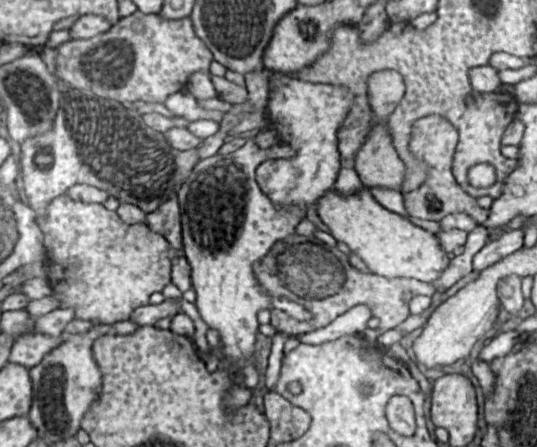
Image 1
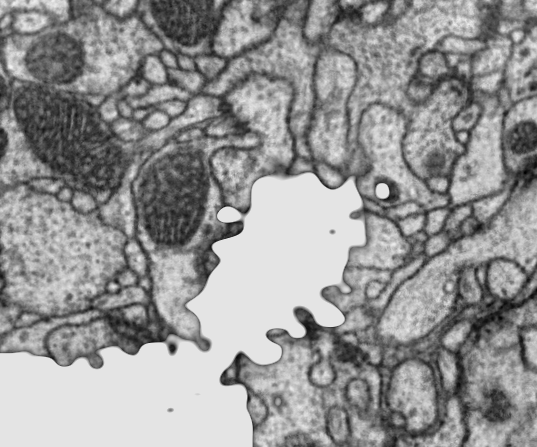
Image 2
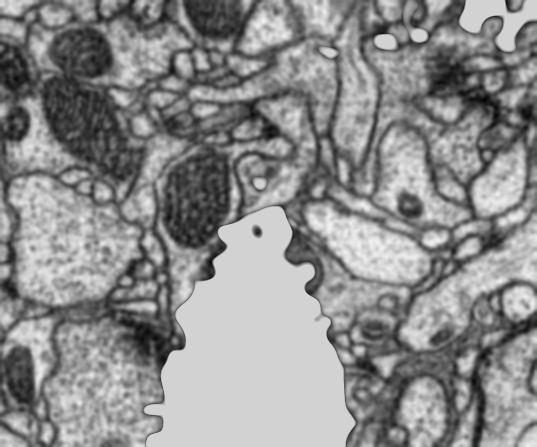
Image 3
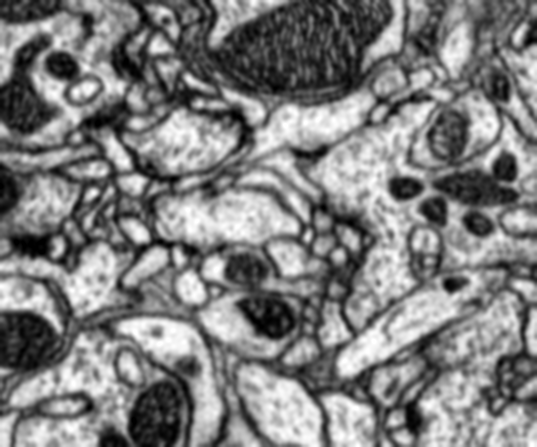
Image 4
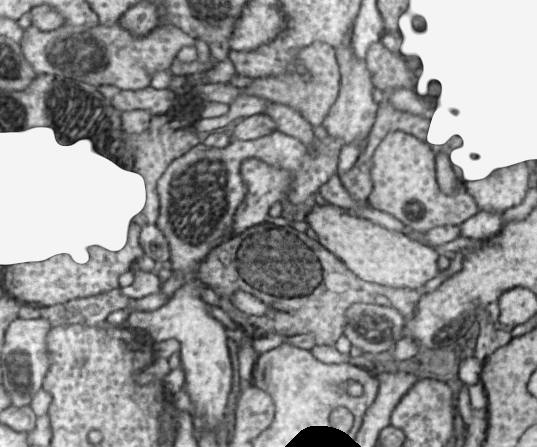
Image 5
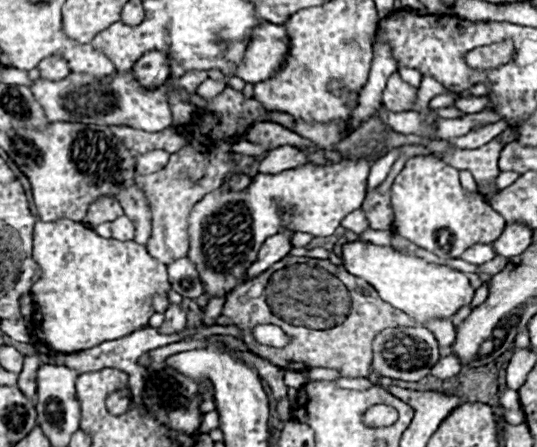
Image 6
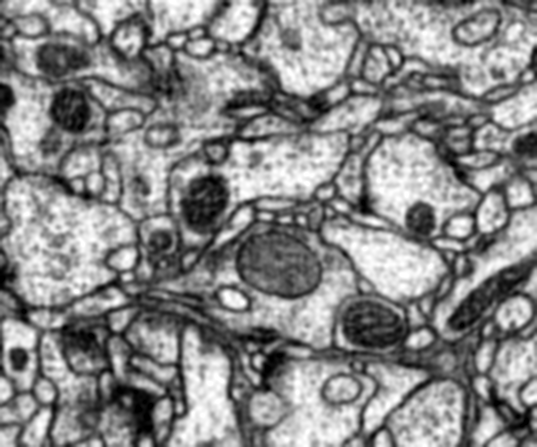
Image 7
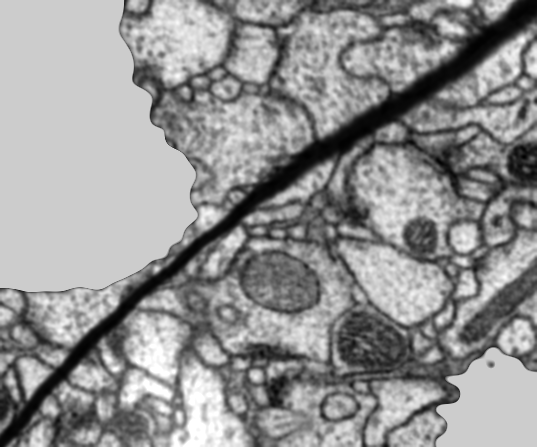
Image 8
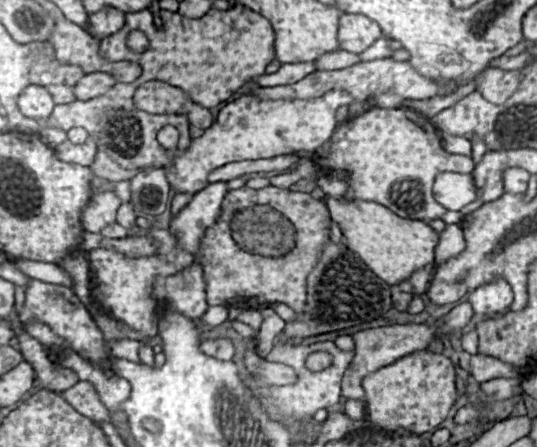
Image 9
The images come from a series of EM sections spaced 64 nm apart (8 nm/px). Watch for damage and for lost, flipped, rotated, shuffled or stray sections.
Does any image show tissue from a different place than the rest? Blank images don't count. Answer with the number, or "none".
4

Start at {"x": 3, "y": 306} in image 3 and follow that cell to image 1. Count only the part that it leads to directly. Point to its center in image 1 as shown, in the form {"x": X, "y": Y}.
{"x": 53, "y": 324}

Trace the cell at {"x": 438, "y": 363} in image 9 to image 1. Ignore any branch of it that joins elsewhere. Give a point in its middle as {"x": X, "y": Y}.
{"x": 454, "y": 407}

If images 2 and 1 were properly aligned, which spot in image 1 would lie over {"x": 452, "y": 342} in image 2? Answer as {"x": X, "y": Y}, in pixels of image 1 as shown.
{"x": 495, "y": 358}

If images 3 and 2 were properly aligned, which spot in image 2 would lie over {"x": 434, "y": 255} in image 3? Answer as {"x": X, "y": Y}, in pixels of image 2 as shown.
{"x": 416, "y": 240}

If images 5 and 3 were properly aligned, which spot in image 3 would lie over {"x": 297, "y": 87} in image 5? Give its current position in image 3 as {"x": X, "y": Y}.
{"x": 297, "y": 87}

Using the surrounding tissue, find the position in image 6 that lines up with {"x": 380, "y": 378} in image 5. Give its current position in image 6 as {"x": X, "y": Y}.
{"x": 416, "y": 404}

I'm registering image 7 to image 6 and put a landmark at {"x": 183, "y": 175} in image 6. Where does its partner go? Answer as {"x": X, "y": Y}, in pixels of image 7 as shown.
{"x": 161, "y": 136}

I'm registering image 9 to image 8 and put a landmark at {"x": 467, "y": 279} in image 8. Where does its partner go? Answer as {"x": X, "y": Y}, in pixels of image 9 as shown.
{"x": 450, "y": 234}

